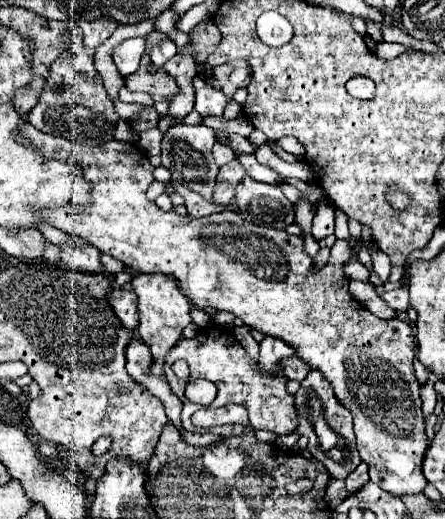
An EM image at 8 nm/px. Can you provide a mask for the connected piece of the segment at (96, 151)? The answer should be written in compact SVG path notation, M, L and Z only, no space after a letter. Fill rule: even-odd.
M28 121L20 123L18 127L18 133L34 143L36 151L42 157L64 161L68 165L80 165L84 179L92 185L86 205L70 203L52 209L36 209L46 223L72 237L88 241L90 245L124 263L132 271L174 275L180 291L194 307L228 311L242 319L246 327L292 345L296 349L296 355L310 369L318 369L322 373L322 377L334 389L336 399L352 413L356 447L362 461L368 465L370 481L378 483L392 497L416 495L424 491L426 477L422 475L422 461L428 447L428 437L424 431L424 415L420 409L420 383L414 377L412 369L412 359L416 355L414 331L404 321L382 321L374 317L364 307L360 307L356 299L350 297L344 265L358 259L358 255L352 253L352 241L336 241L330 249L328 265L320 271L312 271L312 259L304 251L302 237L270 227L252 225L244 221L238 213L230 211L194 219L188 215L182 217L176 211L162 211L160 207L156 207L156 203L146 199L146 189L154 181L154 167L134 143L114 139L96 147L88 147L58 135L42 133L34 129Z

